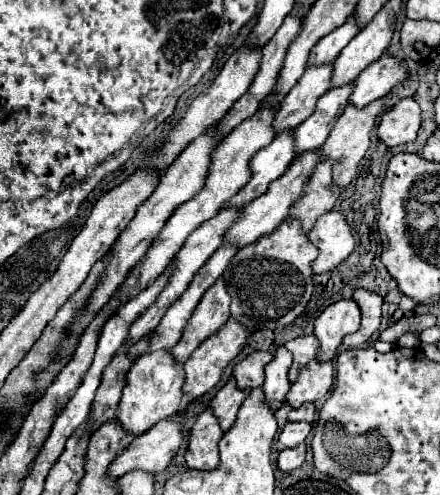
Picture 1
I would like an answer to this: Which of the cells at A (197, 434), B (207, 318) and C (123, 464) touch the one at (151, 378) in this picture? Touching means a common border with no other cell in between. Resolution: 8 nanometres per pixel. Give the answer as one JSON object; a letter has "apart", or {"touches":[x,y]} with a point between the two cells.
{"A":"apart","B":{"touches":[173,359]},"C":{"touches":[155,424]}}

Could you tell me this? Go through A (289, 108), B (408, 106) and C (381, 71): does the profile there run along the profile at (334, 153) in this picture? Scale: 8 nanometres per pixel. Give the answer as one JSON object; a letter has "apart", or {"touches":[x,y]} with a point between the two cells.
{"A":"apart","B":{"touches":[377,119]},"C":{"touches":[364,106]}}

